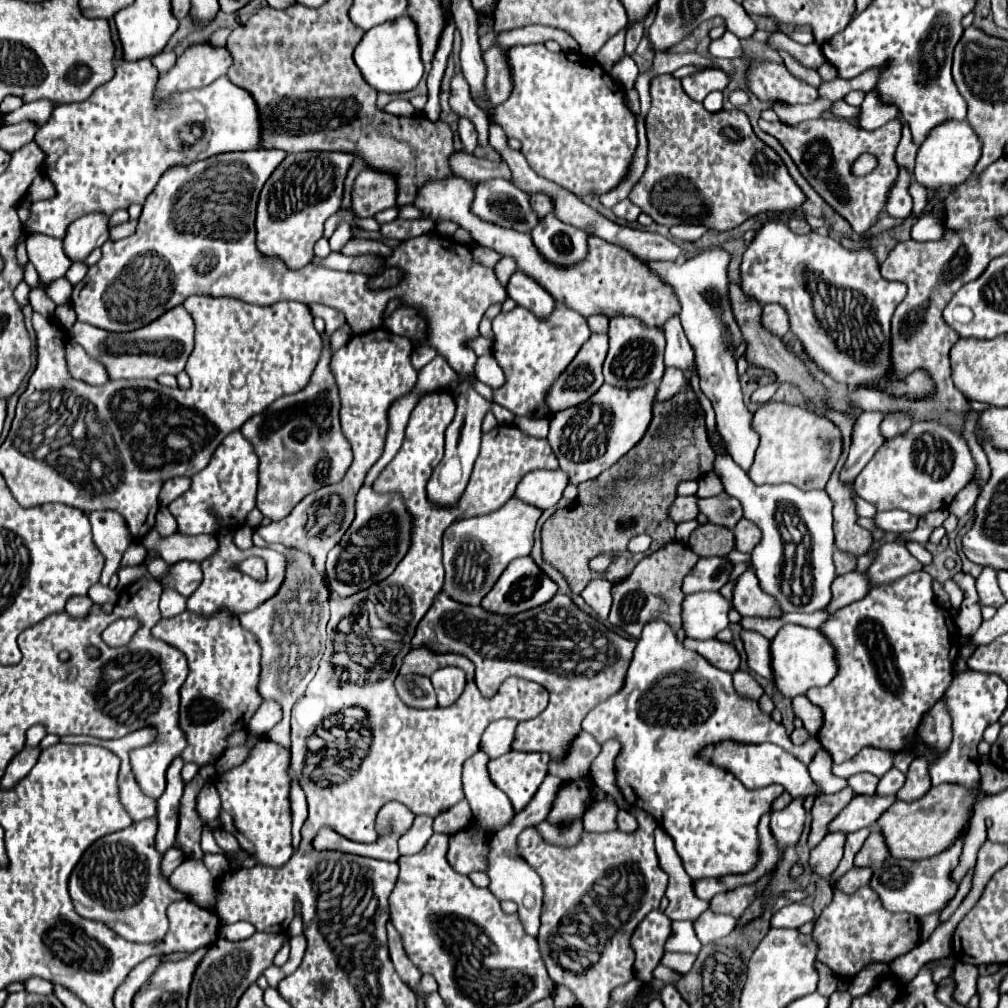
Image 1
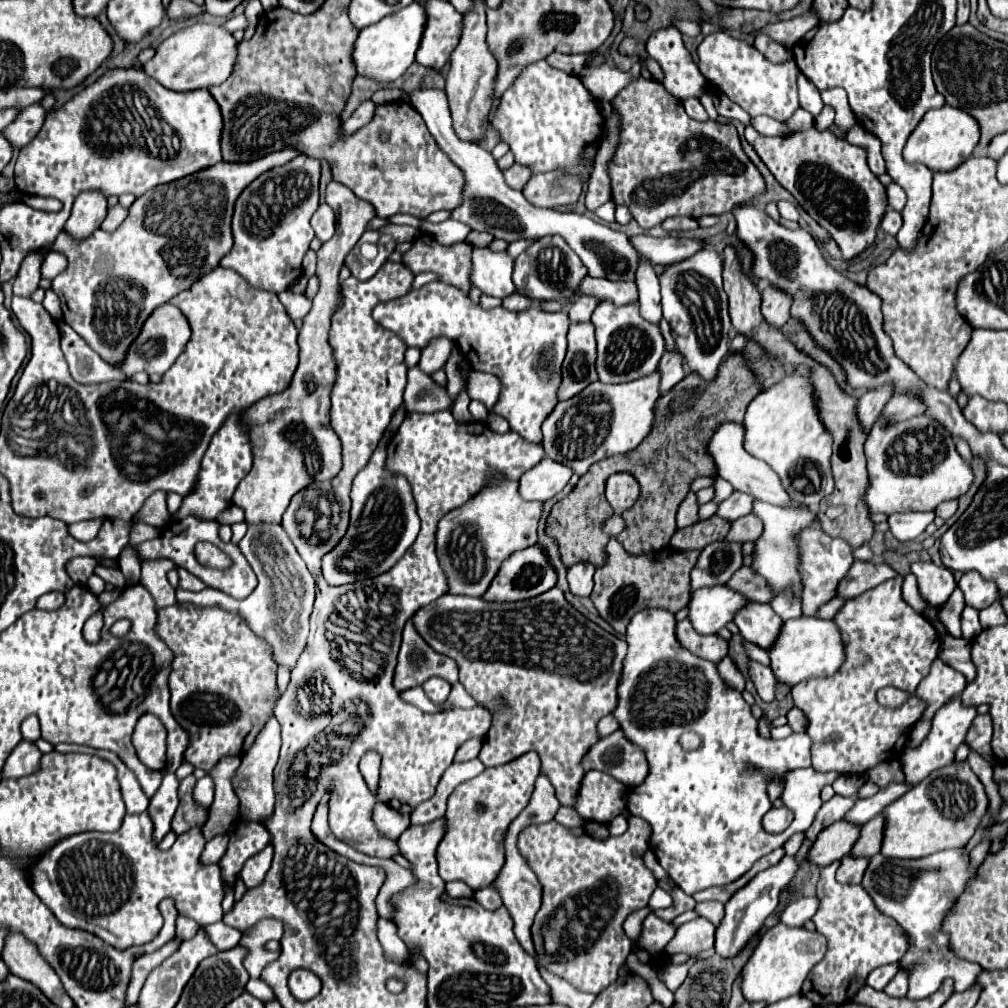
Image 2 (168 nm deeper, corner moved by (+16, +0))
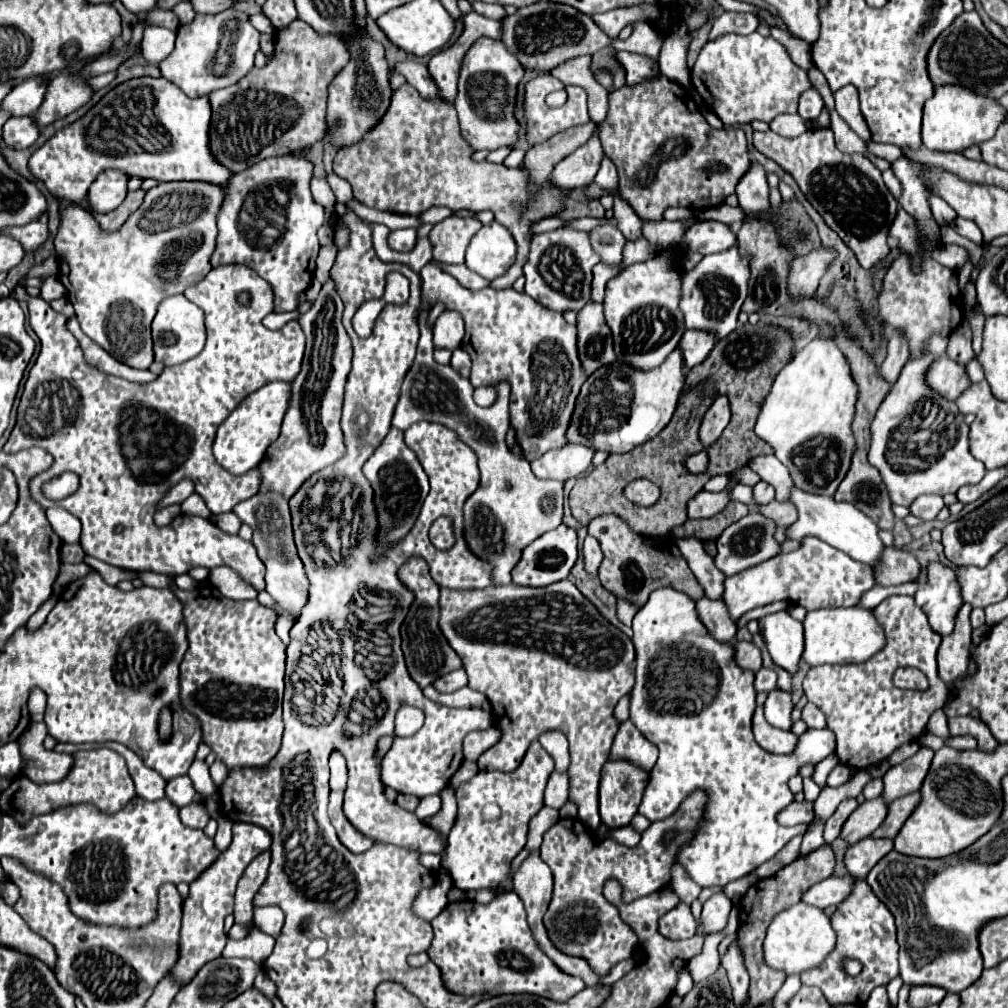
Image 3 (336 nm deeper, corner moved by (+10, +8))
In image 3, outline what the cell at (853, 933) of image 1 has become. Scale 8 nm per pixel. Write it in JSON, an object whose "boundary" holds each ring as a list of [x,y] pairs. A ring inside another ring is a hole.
{"boundary":[[[856,880],[852,892],[846,900],[838,904],[830,920],[834,932],[838,934],[836,948],[830,958],[826,958],[826,962],[822,962],[822,966],[818,966],[814,972],[802,972],[802,984],[818,986],[832,1006],[866,1004],[870,992],[876,986],[888,984],[892,978],[898,976],[898,942],[894,916],[864,880]],[[844,960],[858,960],[864,966],[862,972],[856,978],[846,974],[846,970],[842,970]]]}

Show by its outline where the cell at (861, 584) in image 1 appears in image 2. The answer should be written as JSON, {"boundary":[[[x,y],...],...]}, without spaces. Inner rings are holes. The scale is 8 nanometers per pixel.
{"boundary":[[[856,560],[848,572],[848,576],[838,586],[838,596],[842,598],[856,598],[866,590],[876,588],[878,584],[886,582],[888,578],[896,578],[898,572],[892,570],[886,562],[862,562]]]}

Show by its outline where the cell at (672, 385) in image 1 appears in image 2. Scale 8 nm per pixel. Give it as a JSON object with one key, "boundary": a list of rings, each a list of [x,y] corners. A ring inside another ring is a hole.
{"boundary":[[[676,350],[666,352],[666,354],[662,356],[662,360],[660,360],[660,372],[662,372],[660,392],[666,394],[668,390],[672,390],[672,388],[686,376],[682,356],[680,356]]]}

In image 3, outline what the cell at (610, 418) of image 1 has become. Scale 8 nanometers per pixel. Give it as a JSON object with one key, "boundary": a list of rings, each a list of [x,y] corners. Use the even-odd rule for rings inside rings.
{"boundary":[[[680,348],[670,352],[658,368],[648,372],[628,370],[628,366],[622,366],[622,362],[604,366],[584,382],[576,398],[576,406],[566,430],[568,444],[584,444],[596,452],[604,450],[612,454],[626,452],[648,442],[670,422],[684,378],[686,372]]]}

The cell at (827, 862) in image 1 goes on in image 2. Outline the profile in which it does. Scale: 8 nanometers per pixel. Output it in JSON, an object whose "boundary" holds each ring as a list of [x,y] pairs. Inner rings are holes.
{"boundary":[[[848,820],[834,822],[826,830],[822,830],[818,840],[814,842],[810,850],[810,860],[818,866],[828,866],[850,854],[858,838],[860,838],[860,826],[852,826],[852,822]]]}

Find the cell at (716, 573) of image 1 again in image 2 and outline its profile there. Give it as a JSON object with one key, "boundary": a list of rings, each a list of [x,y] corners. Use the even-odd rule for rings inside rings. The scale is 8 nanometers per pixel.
{"boundary":[[[712,542],[702,552],[692,570],[692,590],[726,584],[742,566],[742,542]]]}

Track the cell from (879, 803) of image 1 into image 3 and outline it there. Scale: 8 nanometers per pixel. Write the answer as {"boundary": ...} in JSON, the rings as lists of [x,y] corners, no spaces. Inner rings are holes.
{"boundary":[[[920,746],[920,750],[912,758],[904,760],[898,766],[892,766],[884,774],[884,792],[882,792],[884,802],[890,804],[900,796],[918,792],[926,778],[930,762],[932,762],[932,750],[928,746]]]}

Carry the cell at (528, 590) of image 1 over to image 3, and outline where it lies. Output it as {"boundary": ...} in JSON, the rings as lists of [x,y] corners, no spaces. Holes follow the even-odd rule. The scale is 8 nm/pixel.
{"boundary":[[[560,524],[558,528],[546,532],[542,538],[534,540],[526,550],[522,550],[522,558],[518,566],[512,570],[512,582],[518,586],[550,586],[558,580],[568,578],[574,562],[578,558],[578,540],[576,540],[576,530]]]}

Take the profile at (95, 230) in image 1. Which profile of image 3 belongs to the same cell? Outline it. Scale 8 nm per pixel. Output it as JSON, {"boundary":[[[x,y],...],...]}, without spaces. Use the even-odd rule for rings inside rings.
{"boundary":[[[104,170],[102,174],[98,174],[88,190],[90,210],[96,214],[108,214],[110,210],[118,208],[126,198],[126,182],[126,174],[118,170]]]}

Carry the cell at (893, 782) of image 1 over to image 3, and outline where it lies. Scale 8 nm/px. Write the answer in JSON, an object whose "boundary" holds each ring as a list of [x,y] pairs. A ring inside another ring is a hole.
{"boundary":[[[874,778],[874,780],[870,780],[866,784],[866,788],[864,788],[862,794],[864,794],[866,800],[874,800],[874,798],[880,796],[880,792],[882,792],[882,778]]]}

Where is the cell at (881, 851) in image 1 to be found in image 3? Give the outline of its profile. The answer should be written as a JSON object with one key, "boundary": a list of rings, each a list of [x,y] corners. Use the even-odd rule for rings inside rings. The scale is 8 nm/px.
{"boundary":[[[914,792],[914,794],[902,796],[896,802],[892,802],[888,806],[888,814],[886,814],[884,822],[878,826],[878,830],[872,832],[872,838],[894,838],[900,832],[900,828],[906,822],[906,818],[916,808],[918,800],[920,800],[920,794]]]}

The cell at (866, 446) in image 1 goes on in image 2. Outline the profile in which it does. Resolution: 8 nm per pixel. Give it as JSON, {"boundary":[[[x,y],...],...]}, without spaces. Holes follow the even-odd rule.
{"boundary":[[[878,386],[876,390],[868,390],[860,400],[858,400],[858,418],[866,432],[872,428],[876,418],[880,416],[884,404],[892,398],[892,386]]]}

